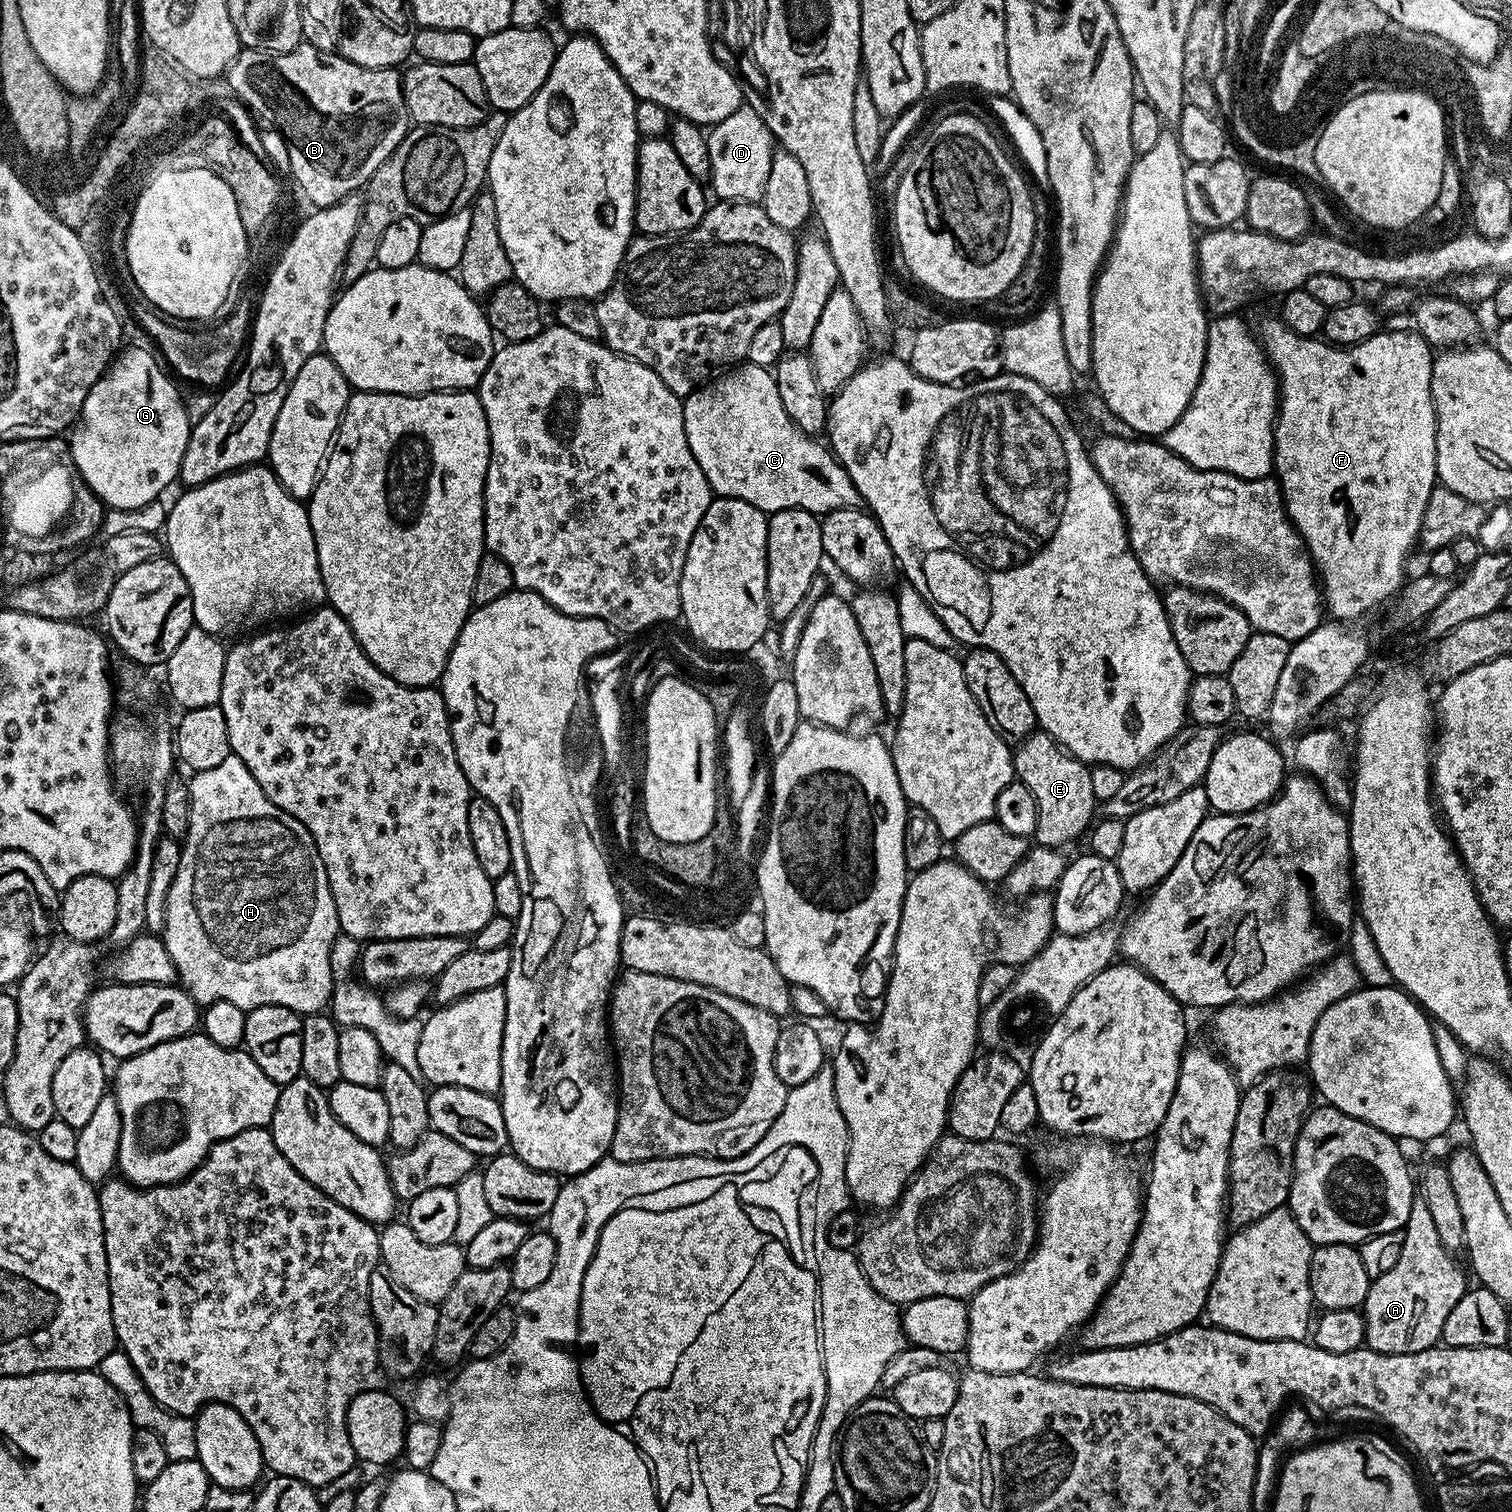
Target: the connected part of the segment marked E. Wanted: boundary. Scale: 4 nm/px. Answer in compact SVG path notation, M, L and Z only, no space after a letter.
M1037 730L1015 745L1012 767L1015 779L1021 780L1030 794L1034 794L1034 802L1038 802L1038 826L1034 837L1037 845L1063 849L1064 844L1089 831L1094 820L1092 811L1098 808L1094 789L1090 787L1089 765L1065 752L1050 734Z

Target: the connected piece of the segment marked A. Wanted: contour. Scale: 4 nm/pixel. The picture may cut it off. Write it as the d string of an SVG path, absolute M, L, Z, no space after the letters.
M1422 1198L1413 1199L1410 1218L1402 1231L1404 1241L1398 1262L1394 1262L1390 1270L1369 1283L1362 1305L1366 1322L1365 1345L1382 1354L1414 1354L1437 1347L1441 1343L1442 1326L1446 1326L1446 1314L1450 1314L1450 1310L1458 1306L1458 1298L1462 1298L1466 1291L1464 1272L1456 1261L1457 1257L1442 1246L1442 1238L1438 1238L1438 1230L1434 1227L1430 1209Z

